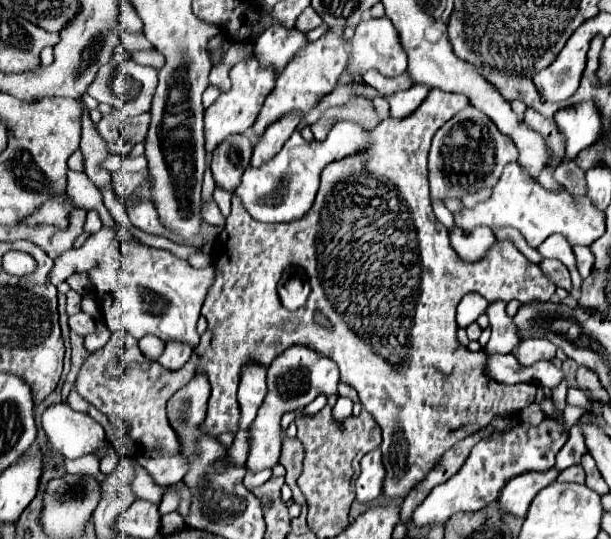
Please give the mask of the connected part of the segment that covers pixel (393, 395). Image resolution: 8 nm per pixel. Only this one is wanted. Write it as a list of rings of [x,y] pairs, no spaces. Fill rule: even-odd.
[[[432,89],[432,91],[428,93],[428,97],[424,99],[424,103],[422,103],[410,117],[406,117],[406,119],[392,119],[392,117],[390,117],[390,119],[384,119],[384,121],[376,127],[376,131],[370,133],[372,139],[374,139],[374,147],[372,147],[370,151],[366,151],[366,153],[358,153],[356,157],[348,157],[348,159],[344,159],[344,161],[334,161],[334,163],[330,163],[330,165],[324,167],[322,177],[320,177],[320,189],[318,189],[316,201],[314,201],[312,209],[310,209],[302,219],[298,219],[298,221],[284,223],[284,225],[280,225],[280,223],[276,223],[276,225],[258,225],[256,221],[252,221],[252,217],[248,217],[248,213],[244,213],[244,207],[240,205],[240,201],[236,201],[236,197],[232,197],[232,213],[230,213],[230,217],[226,219],[226,227],[224,227],[222,235],[218,237],[218,239],[226,239],[226,241],[222,241],[222,245],[220,245],[220,247],[214,247],[214,251],[212,251],[212,265],[214,265],[214,269],[216,269],[218,273],[216,273],[214,283],[212,283],[210,289],[208,289],[206,299],[204,299],[204,309],[206,309],[206,305],[212,305],[212,309],[210,309],[210,311],[204,311],[204,317],[206,317],[206,321],[208,321],[208,329],[206,329],[206,333],[202,335],[200,345],[198,345],[198,347],[202,347],[202,357],[200,357],[198,353],[194,353],[194,355],[190,357],[188,365],[184,365],[184,369],[180,369],[178,373],[168,373],[166,369],[160,369],[160,365],[156,365],[156,361],[150,361],[150,367],[148,367],[146,371],[140,369],[138,365],[130,363],[130,365],[126,365],[126,375],[122,375],[120,379],[108,379],[108,377],[102,375],[102,371],[106,369],[106,365],[108,365],[112,359],[120,359],[122,355],[140,355],[138,341],[136,341],[132,335],[120,331],[120,333],[114,333],[114,335],[110,337],[110,341],[108,341],[102,349],[98,349],[96,353],[92,353],[92,355],[84,361],[84,365],[82,365],[82,369],[80,369],[78,377],[76,377],[76,391],[78,391],[78,393],[84,393],[84,395],[94,395],[94,401],[98,401],[98,409],[100,409],[100,411],[102,411],[102,413],[104,413],[104,415],[106,415],[118,429],[122,429],[124,433],[132,435],[134,441],[140,441],[140,447],[142,447],[142,449],[156,449],[156,447],[158,447],[162,453],[176,455],[178,449],[180,449],[180,445],[178,445],[178,437],[176,437],[174,429],[168,425],[168,419],[166,419],[166,401],[172,397],[172,393],[174,393],[176,389],[182,387],[182,383],[188,383],[188,381],[194,377],[196,369],[206,371],[206,373],[208,373],[208,379],[210,379],[210,385],[212,385],[212,395],[210,395],[210,401],[208,401],[208,415],[206,415],[206,421],[204,421],[202,429],[204,429],[208,435],[218,437],[218,435],[224,433],[224,431],[234,431],[234,433],[236,433],[236,429],[238,429],[240,407],[238,407],[238,401],[236,401],[236,389],[238,389],[240,373],[242,373],[242,367],[246,365],[246,361],[252,359],[252,361],[258,361],[258,363],[262,363],[264,367],[268,367],[268,365],[272,363],[272,359],[278,357],[284,349],[288,349],[288,347],[292,347],[292,345],[306,345],[306,347],[316,349],[320,355],[330,357],[332,361],[336,361],[336,365],[340,367],[340,379],[342,379],[344,383],[352,385],[352,387],[358,391],[358,397],[360,397],[362,407],[364,407],[368,413],[372,413],[372,417],[376,419],[376,423],[380,425],[382,435],[384,435],[384,441],[382,441],[382,445],[380,445],[382,455],[384,455],[384,457],[382,457],[382,459],[384,459],[384,467],[386,467],[384,495],[386,495],[386,497],[392,497],[392,499],[396,499],[396,497],[406,497],[406,495],[408,495],[408,493],[410,493],[410,491],[412,491],[412,489],[414,489],[414,487],[428,475],[428,471],[440,461],[440,457],[444,455],[446,449],[450,449],[450,447],[452,447],[454,443],[458,443],[460,439],[464,439],[464,437],[468,437],[468,435],[472,435],[472,433],[484,429],[496,415],[508,415],[508,413],[518,413],[518,411],[522,411],[524,407],[528,407],[530,403],[534,403],[534,397],[536,397],[536,385],[532,385],[532,383],[504,385],[504,383],[496,383],[496,381],[484,377],[482,367],[484,367],[484,359],[486,359],[486,355],[482,355],[482,351],[478,351],[478,353],[468,353],[468,349],[464,349],[464,347],[458,345],[458,341],[456,341],[456,331],[458,331],[458,327],[456,327],[456,307],[458,307],[460,299],[462,299],[466,293],[479,293],[485,297],[489,303],[496,300],[506,301],[506,303],[508,303],[508,301],[516,299],[516,301],[520,301],[522,305],[528,305],[528,303],[534,303],[534,301],[546,303],[546,301],[550,301],[556,291],[556,286],[550,279],[548,279],[548,277],[546,277],[546,275],[544,275],[544,273],[542,273],[542,271],[540,271],[540,265],[530,263],[530,261],[528,261],[528,259],[514,247],[512,241],[496,241],[496,243],[488,249],[488,253],[486,253],[482,259],[474,261],[474,263],[466,263],[466,261],[462,261],[462,259],[458,257],[458,253],[456,253],[456,251],[450,247],[450,243],[448,243],[448,231],[446,231],[444,225],[440,225],[440,221],[436,221],[436,217],[434,217],[432,207],[430,207],[428,169],[426,169],[426,157],[428,157],[430,141],[432,141],[434,133],[436,133],[448,119],[452,119],[460,109],[464,109],[464,107],[468,107],[468,99],[466,99],[464,95],[444,93],[444,91]],[[288,265],[296,265],[296,267],[300,267],[300,269],[306,273],[306,279],[310,281],[310,297],[308,297],[306,305],[302,305],[302,309],[296,309],[296,311],[292,311],[292,313],[288,313],[288,311],[282,307],[280,297],[278,297],[278,289],[276,289],[276,287],[278,287],[278,273],[282,273]],[[316,309],[318,309],[322,315],[328,317],[328,321],[332,323],[332,327],[322,327],[320,323],[314,321],[314,313],[316,313]]]

